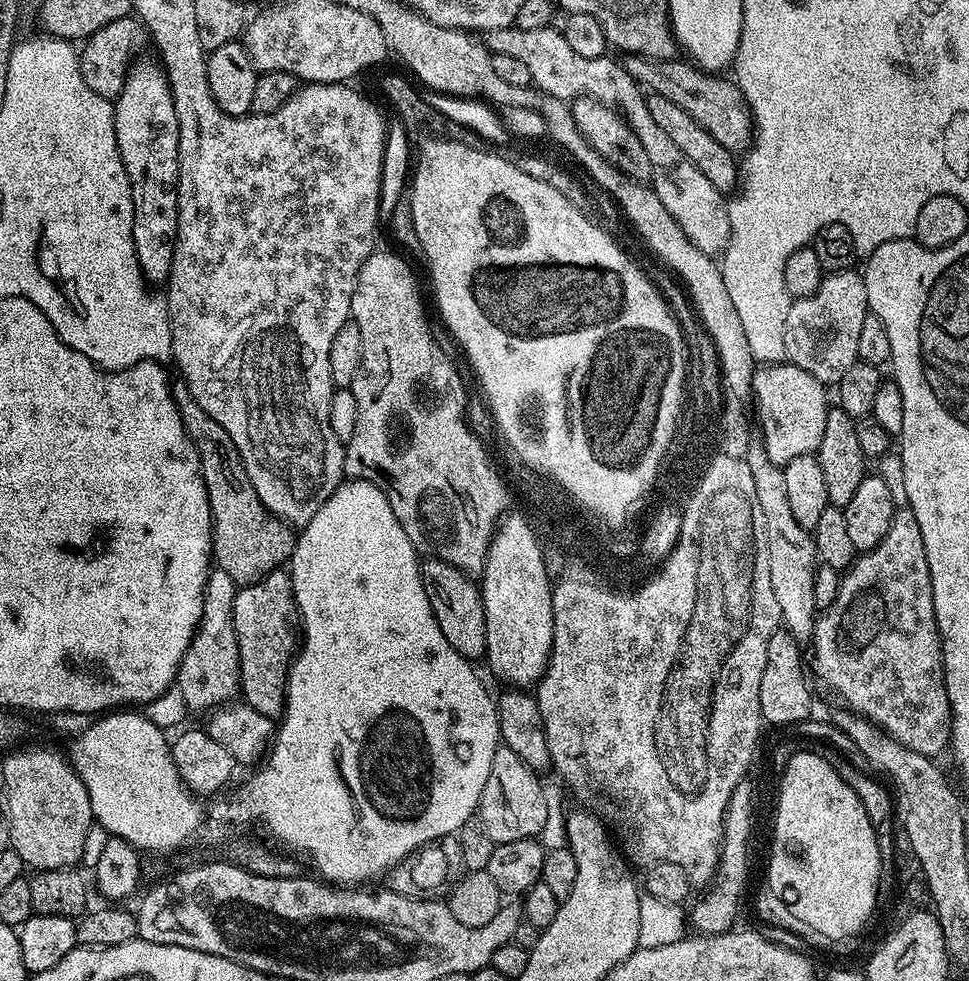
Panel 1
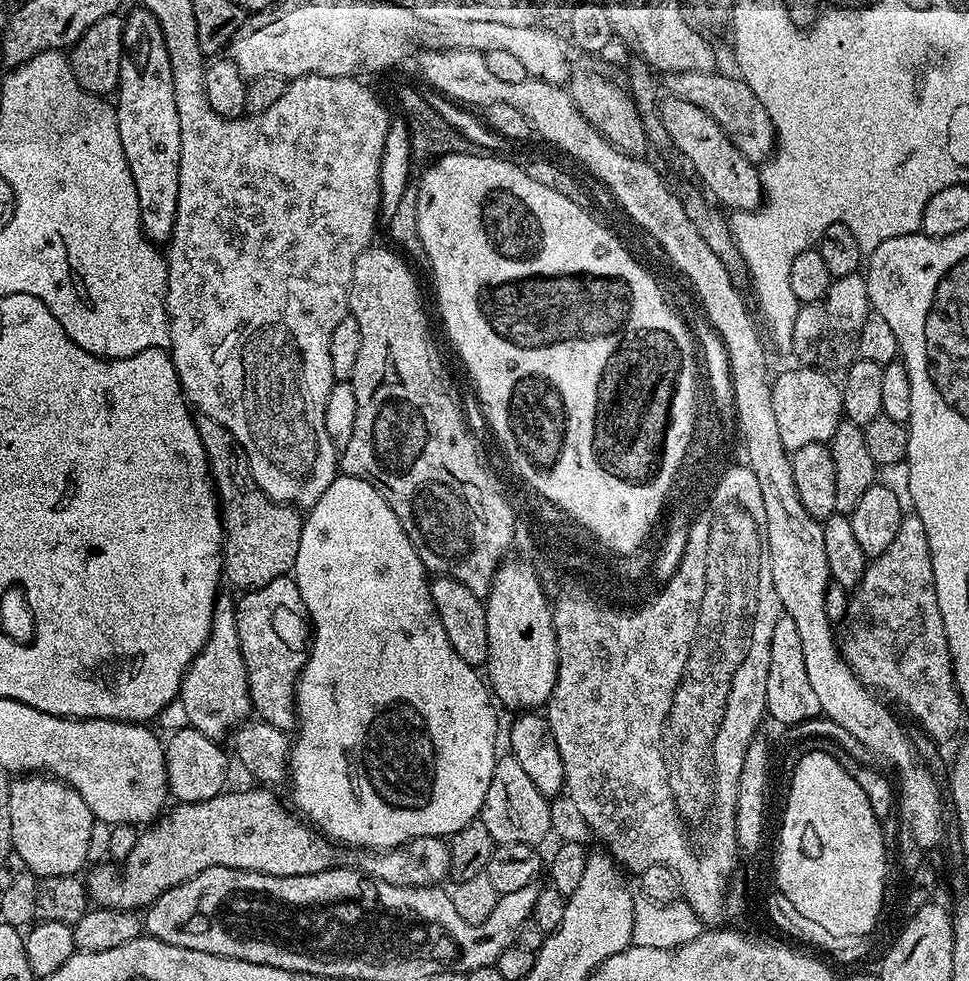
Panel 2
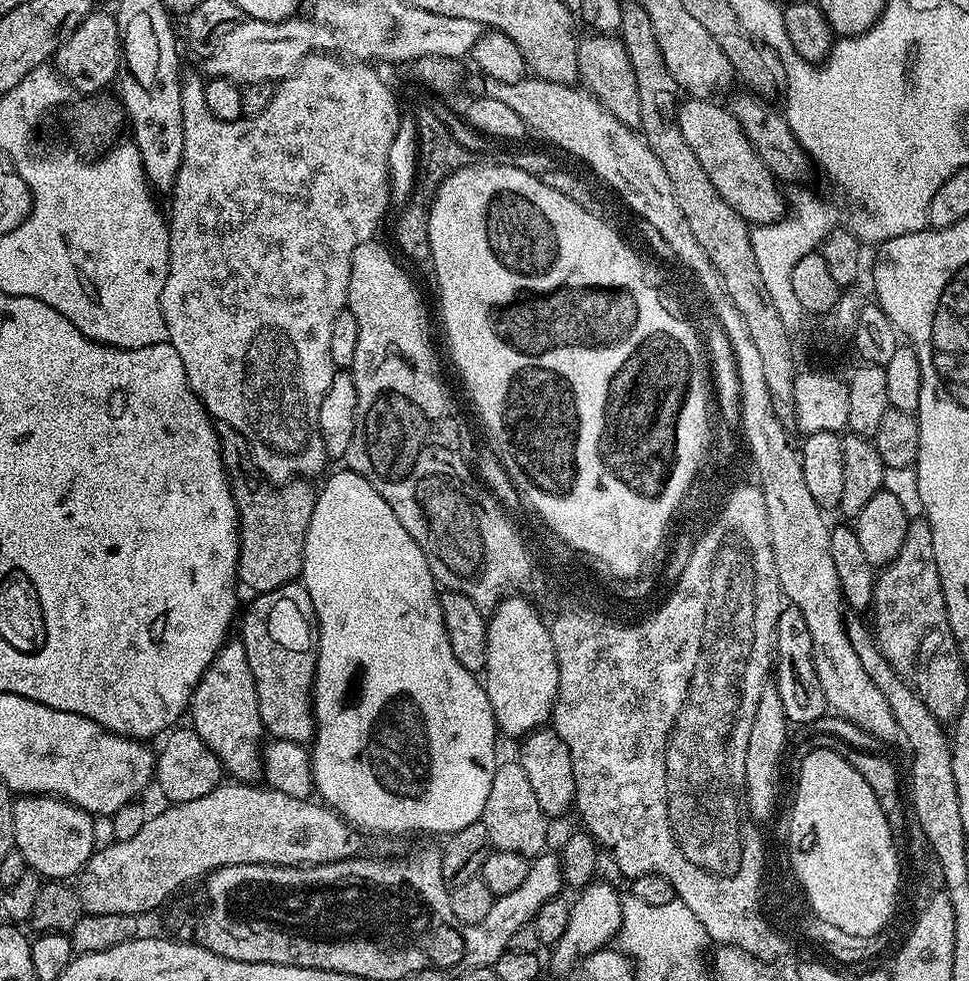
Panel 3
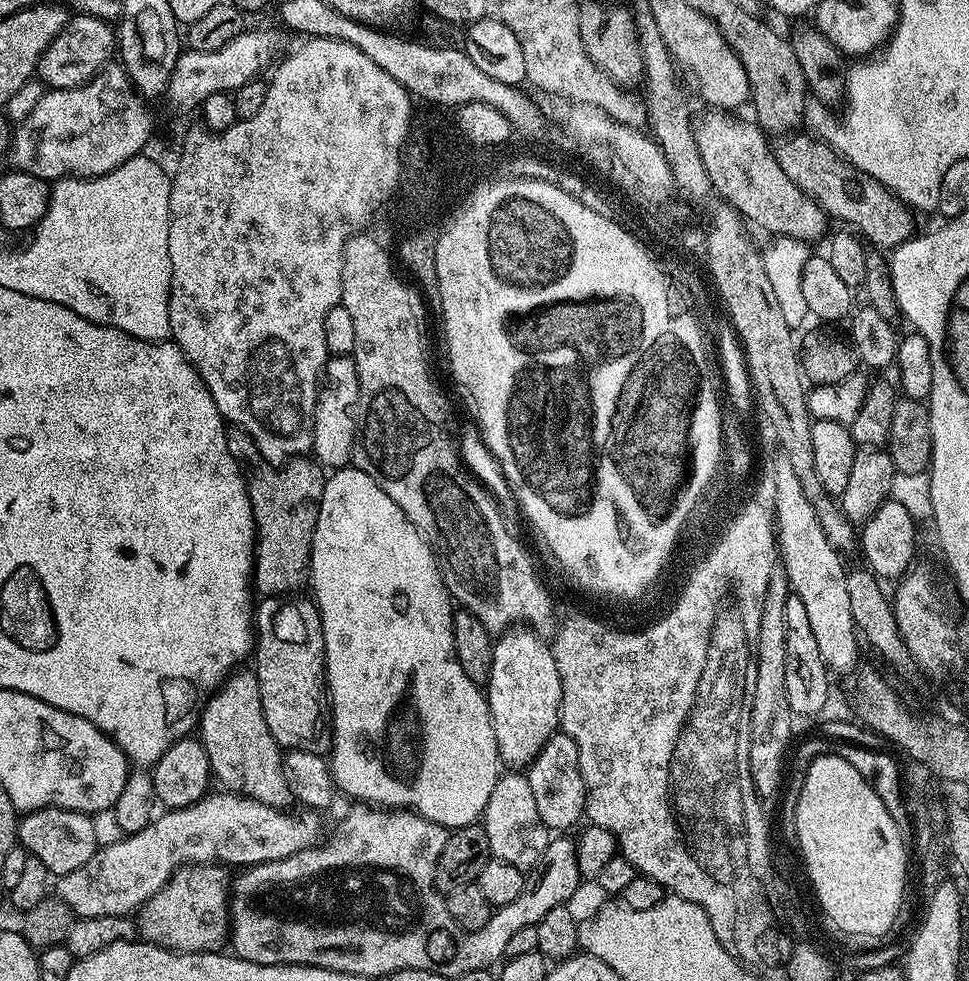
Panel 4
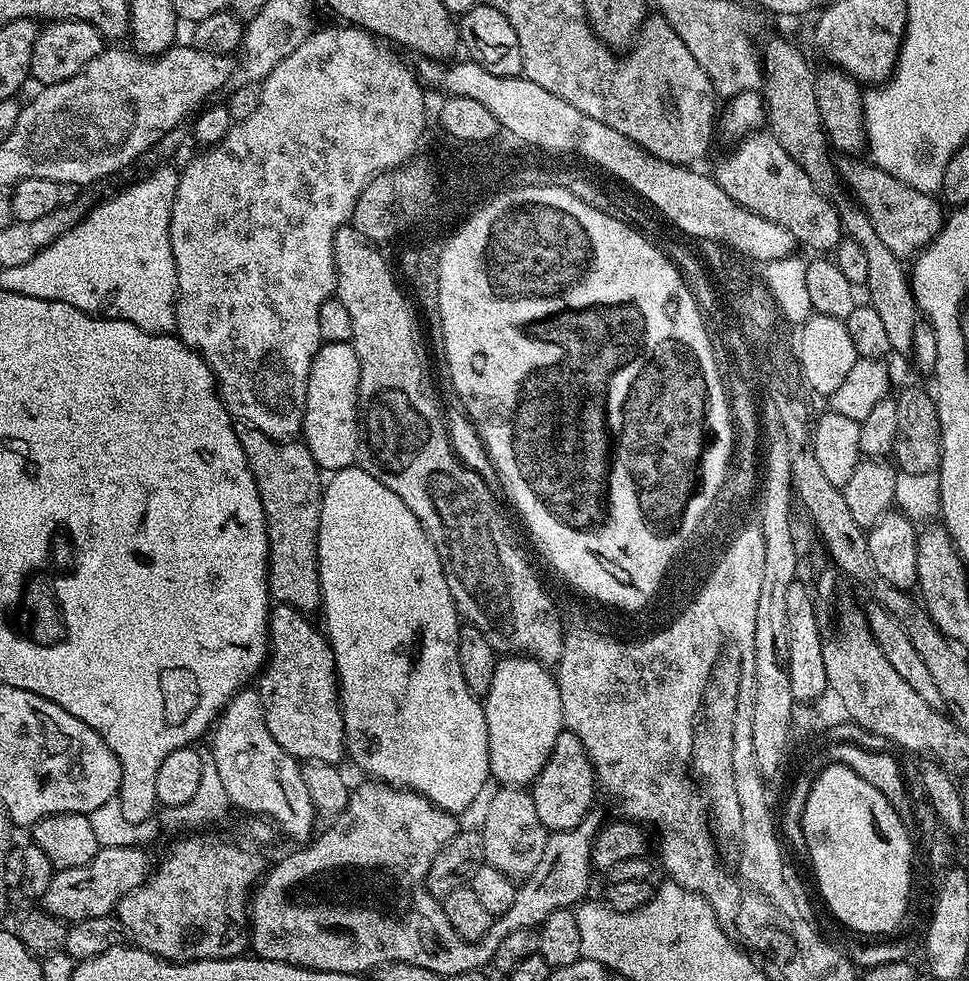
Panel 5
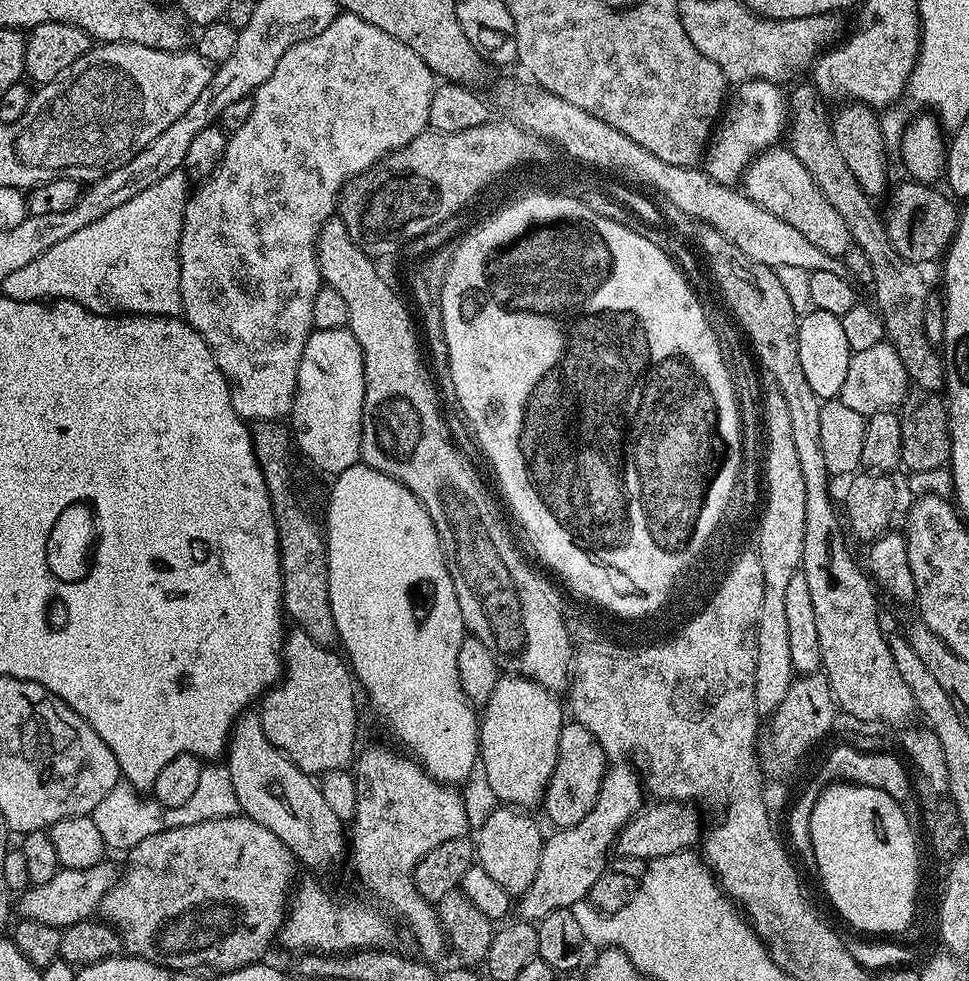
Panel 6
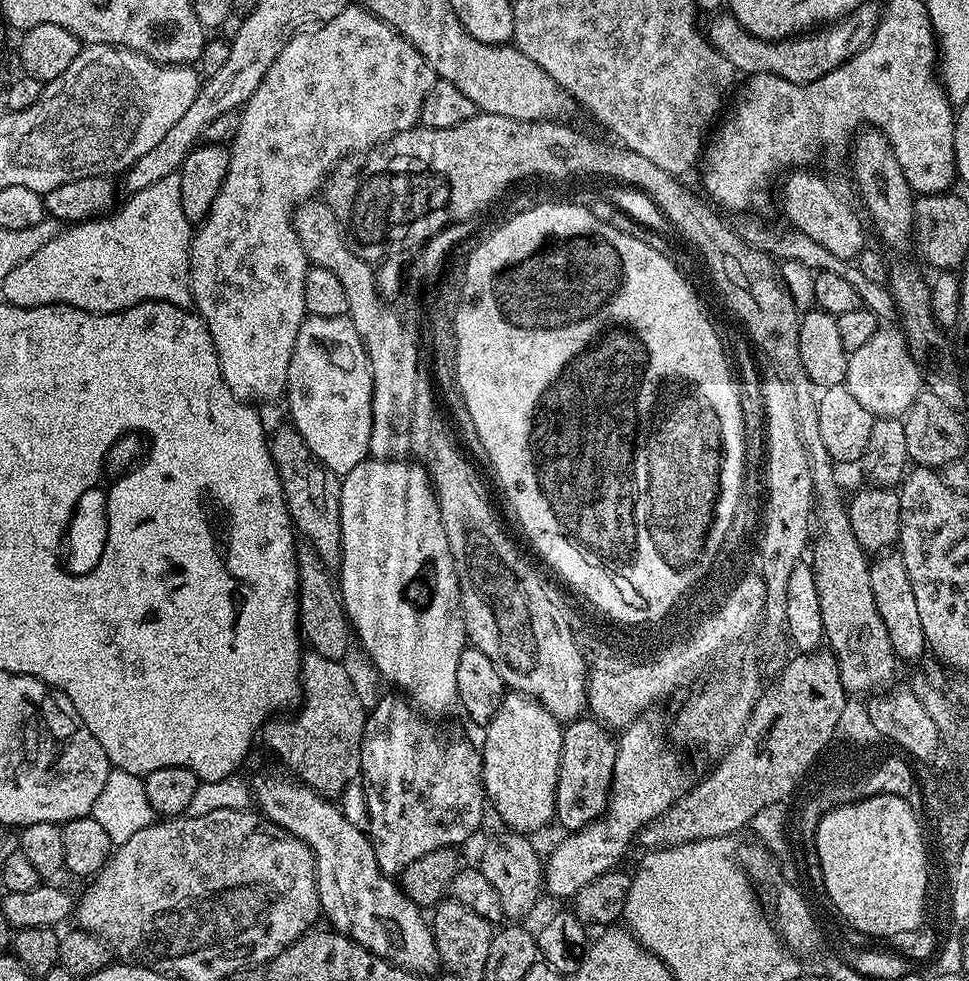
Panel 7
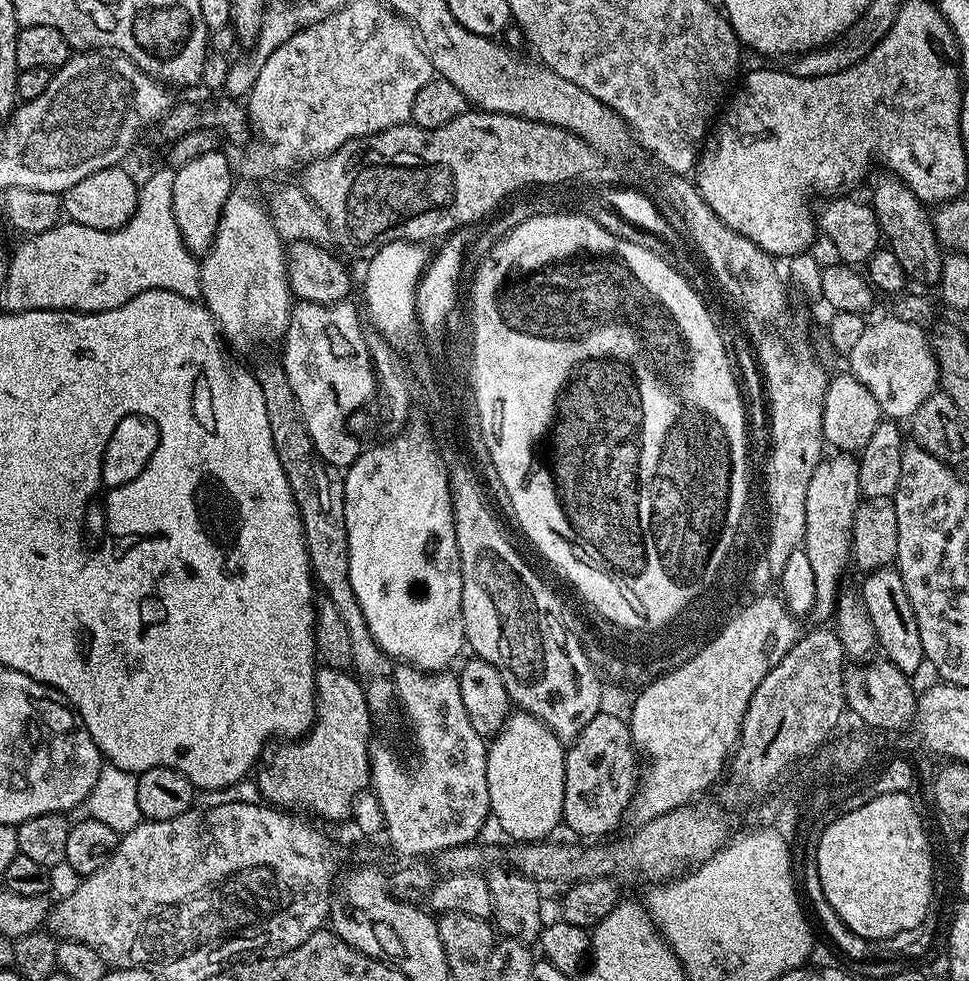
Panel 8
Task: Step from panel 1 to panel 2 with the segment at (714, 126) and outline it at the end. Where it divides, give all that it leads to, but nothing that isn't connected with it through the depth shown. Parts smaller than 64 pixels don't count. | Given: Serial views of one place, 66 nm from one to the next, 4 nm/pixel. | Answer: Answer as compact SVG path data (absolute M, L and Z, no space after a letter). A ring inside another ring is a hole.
M674 72L664 78L665 89L683 101L693 102L723 128L723 132L734 142L739 152L755 164L764 163L775 151L776 128L766 111L766 106L758 99L758 94L739 76L711 72Z

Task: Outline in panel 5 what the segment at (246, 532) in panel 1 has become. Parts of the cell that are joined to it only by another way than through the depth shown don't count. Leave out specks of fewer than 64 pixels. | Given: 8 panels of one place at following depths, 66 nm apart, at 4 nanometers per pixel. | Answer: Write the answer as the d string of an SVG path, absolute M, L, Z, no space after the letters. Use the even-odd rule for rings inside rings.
M240 422L235 425L238 442L248 459L248 468L254 474L258 486L258 498L262 498L262 510L266 514L268 531L268 594L276 604L297 608L305 614L319 613L322 608L320 589L320 563L318 562L318 530L324 501L325 485L320 484L321 469L317 468L308 447L299 439L283 442L271 440L262 430Z

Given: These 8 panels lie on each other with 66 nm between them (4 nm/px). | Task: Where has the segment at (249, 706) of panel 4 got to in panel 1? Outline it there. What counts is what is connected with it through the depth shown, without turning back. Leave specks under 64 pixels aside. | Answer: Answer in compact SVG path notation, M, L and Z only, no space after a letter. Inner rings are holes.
M213 567L209 571L196 637L190 642L176 672L175 687L182 690L182 698L193 713L215 710L225 702L235 701L240 692L240 655L232 617L232 603L237 591L234 578L230 578L226 570Z

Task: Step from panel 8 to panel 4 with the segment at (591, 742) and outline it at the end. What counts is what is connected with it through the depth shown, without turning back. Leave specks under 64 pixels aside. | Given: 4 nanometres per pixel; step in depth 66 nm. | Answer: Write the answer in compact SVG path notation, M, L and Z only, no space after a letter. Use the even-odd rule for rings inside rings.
M557 730L538 750L526 769L526 775L534 794L534 803L538 806L538 815L548 829L568 830L564 828L581 823L579 820L584 816L584 783L582 770L578 766L578 746L574 746L574 738L567 736L563 730Z

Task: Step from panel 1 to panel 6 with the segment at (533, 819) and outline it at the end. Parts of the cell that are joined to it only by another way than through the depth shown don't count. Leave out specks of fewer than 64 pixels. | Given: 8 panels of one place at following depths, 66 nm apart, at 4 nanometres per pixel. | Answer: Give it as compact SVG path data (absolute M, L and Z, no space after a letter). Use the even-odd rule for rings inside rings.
M496 806L496 809L485 818L474 832L476 845L476 860L494 882L502 886L508 895L519 898L533 891L538 874L538 858L544 849L545 833L540 833L540 828L531 820L527 811L515 806Z

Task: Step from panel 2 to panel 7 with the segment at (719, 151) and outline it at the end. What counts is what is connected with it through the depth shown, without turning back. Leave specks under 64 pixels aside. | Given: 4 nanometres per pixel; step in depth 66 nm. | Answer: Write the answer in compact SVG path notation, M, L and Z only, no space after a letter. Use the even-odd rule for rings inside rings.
M812 170L789 171L783 180L784 185L780 188L780 208L784 211L785 218L789 220L787 223L793 229L812 238L814 242L818 242L818 245L835 257L855 261L860 251L866 247L865 221L861 213L859 211L856 213L822 177L815 176Z

